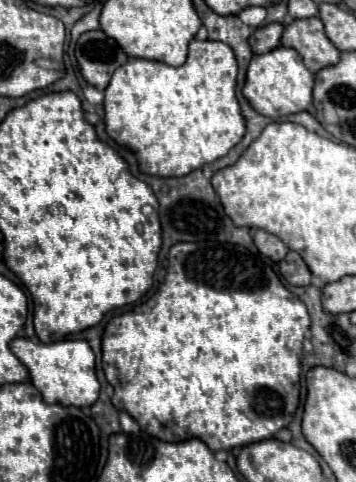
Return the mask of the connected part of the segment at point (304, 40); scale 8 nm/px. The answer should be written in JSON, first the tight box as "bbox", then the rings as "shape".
{"bbox":[282,17,340,73],"shape":[[[318,17],[296,19],[294,23],[290,23],[284,29],[282,45],[296,49],[302,55],[304,65],[308,65],[308,69],[312,69],[312,73],[332,67],[340,59],[340,51],[326,37],[324,25]]]}

